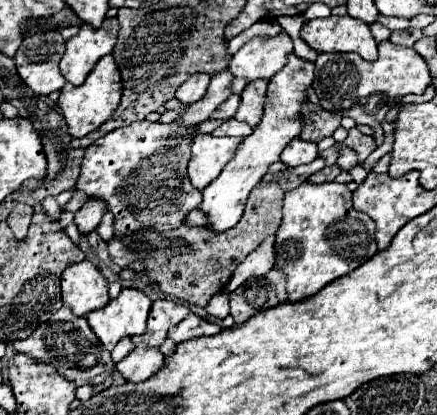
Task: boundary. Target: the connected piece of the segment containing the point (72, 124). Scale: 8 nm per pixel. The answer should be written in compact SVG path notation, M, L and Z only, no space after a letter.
M106 55L98 61L98 65L92 69L88 81L80 87L74 87L70 83L64 85L64 89L60 91L60 99L58 105L66 117L68 123L68 133L72 137L86 137L88 133L96 131L106 119L110 119L110 115L114 113L114 109L118 107L122 99L122 77L120 77L120 69L114 61L112 55Z

